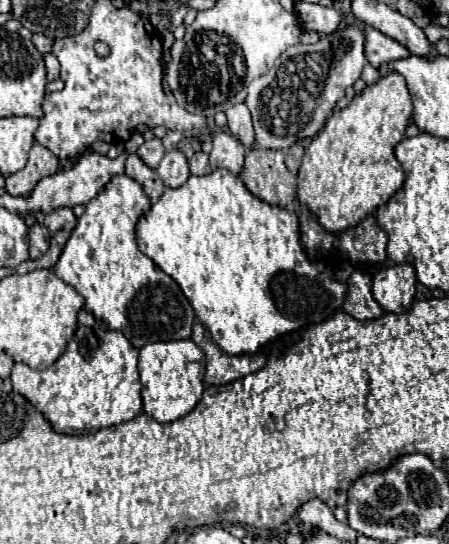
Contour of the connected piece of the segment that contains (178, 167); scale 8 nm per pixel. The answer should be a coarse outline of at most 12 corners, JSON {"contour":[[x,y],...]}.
{"contour":[[165,153],[157,175],[167,187],[183,185],[189,177],[185,153]]}

